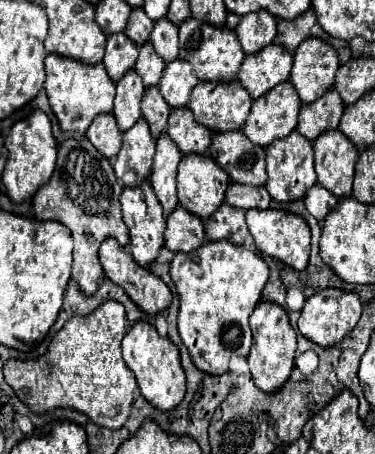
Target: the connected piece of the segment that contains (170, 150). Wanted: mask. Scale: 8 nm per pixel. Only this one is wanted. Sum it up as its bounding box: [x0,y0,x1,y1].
[150,135,182,215]

